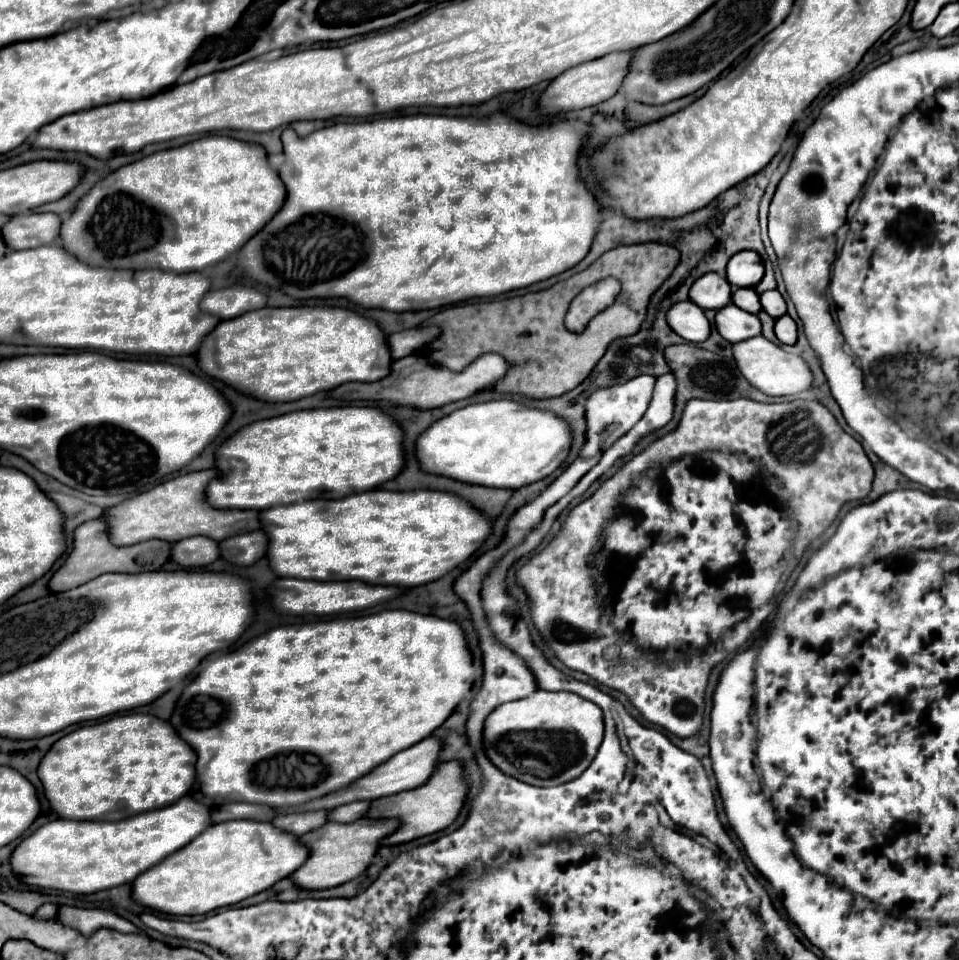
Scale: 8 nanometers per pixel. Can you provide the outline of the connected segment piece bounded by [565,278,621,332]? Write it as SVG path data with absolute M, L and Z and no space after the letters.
M605 278L599 280L597 284L583 288L581 294L575 296L569 306L569 312L565 316L565 326L571 332L581 332L593 316L597 316L607 306L611 306L611 302L615 302L619 290L621 286L615 278Z

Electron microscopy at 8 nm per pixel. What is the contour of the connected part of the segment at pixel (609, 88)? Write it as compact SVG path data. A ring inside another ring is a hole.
M633 50L631 52L613 52L605 58L591 60L591 62L579 64L579 66L567 70L567 72L563 72L541 94L539 112L557 114L557 112L567 112L567 110L581 110L581 108L589 108L589 106L595 106L595 104L611 98L617 92L623 76L627 72L627 66L629 66L627 60L631 58L631 54L633 54Z

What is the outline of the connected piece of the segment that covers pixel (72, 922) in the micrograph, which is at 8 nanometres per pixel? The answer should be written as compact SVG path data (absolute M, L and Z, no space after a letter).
M61 908L61 920L85 936L91 935L102 927L111 927L119 932L139 932L131 922L119 918L107 909L99 908Z

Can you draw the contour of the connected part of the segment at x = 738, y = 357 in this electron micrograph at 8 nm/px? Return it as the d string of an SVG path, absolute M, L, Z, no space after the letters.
M755 336L755 338L733 344L733 358L735 358L739 372L747 378L747 382L751 382L751 386L765 392L767 396L797 394L797 392L807 390L813 382L813 374L803 358L781 350L779 346L775 346L773 342L769 342L763 336Z

